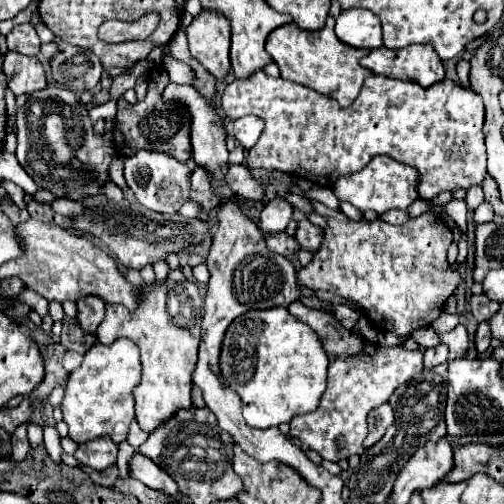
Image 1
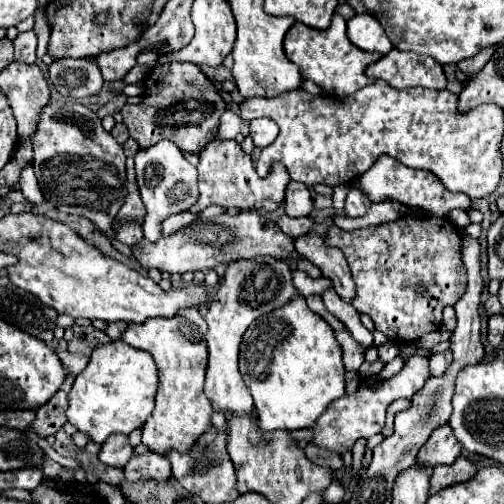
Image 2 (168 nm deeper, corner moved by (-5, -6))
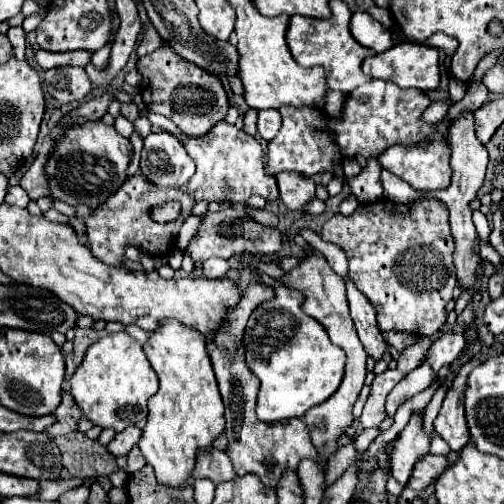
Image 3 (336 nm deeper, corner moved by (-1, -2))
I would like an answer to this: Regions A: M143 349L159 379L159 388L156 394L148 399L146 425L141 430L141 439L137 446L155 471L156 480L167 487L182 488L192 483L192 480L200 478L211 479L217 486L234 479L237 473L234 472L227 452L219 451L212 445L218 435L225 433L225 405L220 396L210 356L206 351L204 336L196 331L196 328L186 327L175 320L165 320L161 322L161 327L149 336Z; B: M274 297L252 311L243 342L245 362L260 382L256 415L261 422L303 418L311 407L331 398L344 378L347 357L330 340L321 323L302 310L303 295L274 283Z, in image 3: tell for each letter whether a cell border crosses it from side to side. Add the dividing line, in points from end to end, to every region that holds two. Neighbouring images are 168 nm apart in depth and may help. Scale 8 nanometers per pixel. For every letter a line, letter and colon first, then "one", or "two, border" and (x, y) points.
A: two, border (213, 448), (201, 451), (196, 456), (192, 471), (193, 479)
B: one

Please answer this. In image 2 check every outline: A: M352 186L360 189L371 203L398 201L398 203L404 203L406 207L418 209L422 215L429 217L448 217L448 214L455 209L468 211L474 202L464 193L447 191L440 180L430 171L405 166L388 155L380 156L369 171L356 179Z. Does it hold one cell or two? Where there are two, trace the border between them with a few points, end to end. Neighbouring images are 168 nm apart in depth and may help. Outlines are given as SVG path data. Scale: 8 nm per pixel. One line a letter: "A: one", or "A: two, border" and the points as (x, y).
A: one

